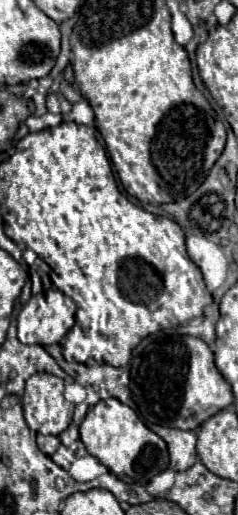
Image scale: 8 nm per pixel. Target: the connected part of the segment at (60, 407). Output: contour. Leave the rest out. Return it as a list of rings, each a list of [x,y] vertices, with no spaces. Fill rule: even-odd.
[[[38,372],[26,380],[22,406],[28,428],[38,434],[58,436],[72,422],[74,406],[64,400],[64,380],[52,374]]]

